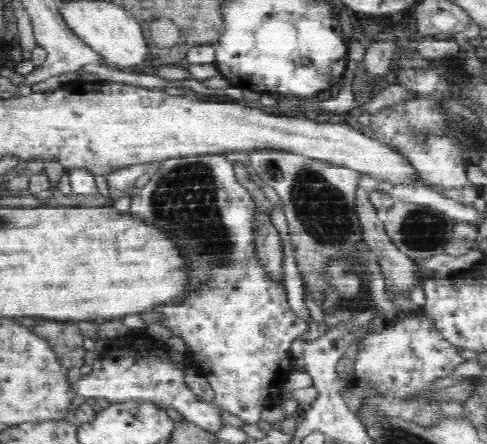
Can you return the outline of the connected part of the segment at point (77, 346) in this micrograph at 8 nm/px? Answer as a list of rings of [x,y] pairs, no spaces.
[[[40,318],[30,327],[51,343],[64,367],[69,369],[73,366],[74,368],[84,366],[84,355],[87,352],[83,347],[84,336],[75,321]]]

